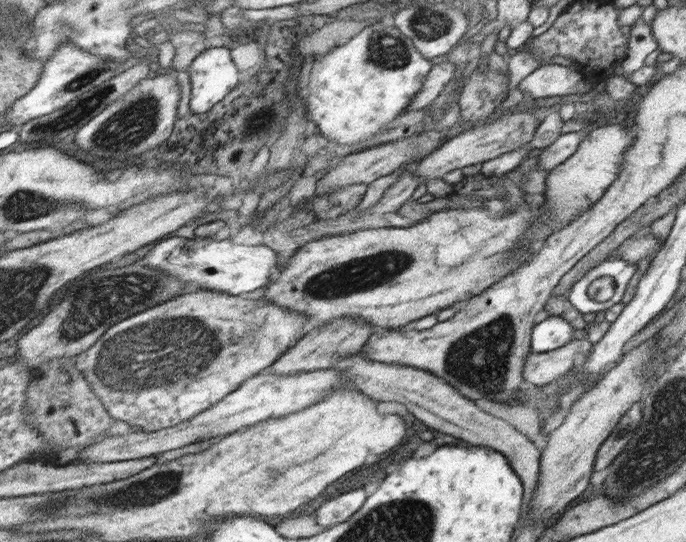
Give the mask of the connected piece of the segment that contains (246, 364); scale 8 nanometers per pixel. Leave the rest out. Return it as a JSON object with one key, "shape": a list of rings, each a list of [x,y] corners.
{"shape":[[[193,290],[191,293],[183,293],[177,295],[175,298],[158,304],[156,307],[148,308],[142,313],[134,314],[117,324],[114,324],[108,332],[105,332],[101,339],[90,350],[83,352],[78,359],[76,359],[76,368],[83,373],[86,380],[91,384],[92,389],[99,395],[99,398],[104,401],[104,406],[108,413],[119,421],[123,421],[131,426],[140,426],[143,431],[158,431],[161,429],[168,429],[181,422],[187,422],[195,416],[200,414],[203,410],[207,410],[219,402],[223,397],[229,396],[235,389],[247,379],[251,379],[253,375],[267,369],[274,364],[274,362],[289,350],[293,344],[300,339],[306,330],[306,316],[288,310],[288,308],[281,308],[275,306],[272,302],[264,300],[259,297],[255,300],[240,298],[238,295],[231,296],[224,292],[210,292],[209,290]]]}

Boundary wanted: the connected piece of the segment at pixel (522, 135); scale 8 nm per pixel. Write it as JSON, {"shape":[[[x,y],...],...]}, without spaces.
{"shape":[[[532,110],[513,112],[503,118],[493,120],[487,125],[481,125],[461,132],[448,140],[444,140],[443,144],[433,150],[431,154],[417,160],[412,167],[412,174],[418,176],[421,182],[429,178],[441,178],[446,172],[457,170],[457,168],[465,168],[477,162],[485,162],[492,158],[499,157],[501,154],[511,152],[521,148],[523,144],[529,143],[534,130],[538,126],[535,117],[531,116]]]}

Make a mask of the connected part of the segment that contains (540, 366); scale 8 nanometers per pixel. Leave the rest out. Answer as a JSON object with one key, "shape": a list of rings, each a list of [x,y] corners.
{"shape":[[[571,340],[560,348],[543,353],[529,354],[523,362],[523,382],[544,386],[558,376],[573,369],[576,354],[590,352],[592,344],[587,340]]]}

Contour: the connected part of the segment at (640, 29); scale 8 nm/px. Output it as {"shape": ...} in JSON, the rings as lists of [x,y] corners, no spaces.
{"shape":[[[640,19],[635,21],[630,26],[627,46],[626,55],[619,64],[622,76],[628,76],[628,74],[641,68],[647,54],[651,54],[653,50],[658,48],[651,37],[650,25],[645,24]]]}

